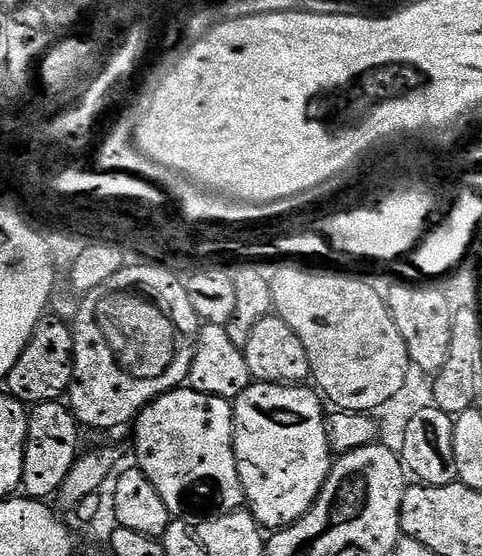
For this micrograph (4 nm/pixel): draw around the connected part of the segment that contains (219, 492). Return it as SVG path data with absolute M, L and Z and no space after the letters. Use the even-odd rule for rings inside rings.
M189 386L174 388L158 396L142 409L133 421L136 466L156 486L156 494L164 498L174 518L205 518L227 516L243 507L246 495L240 482L234 453L234 409L231 401L197 392Z

